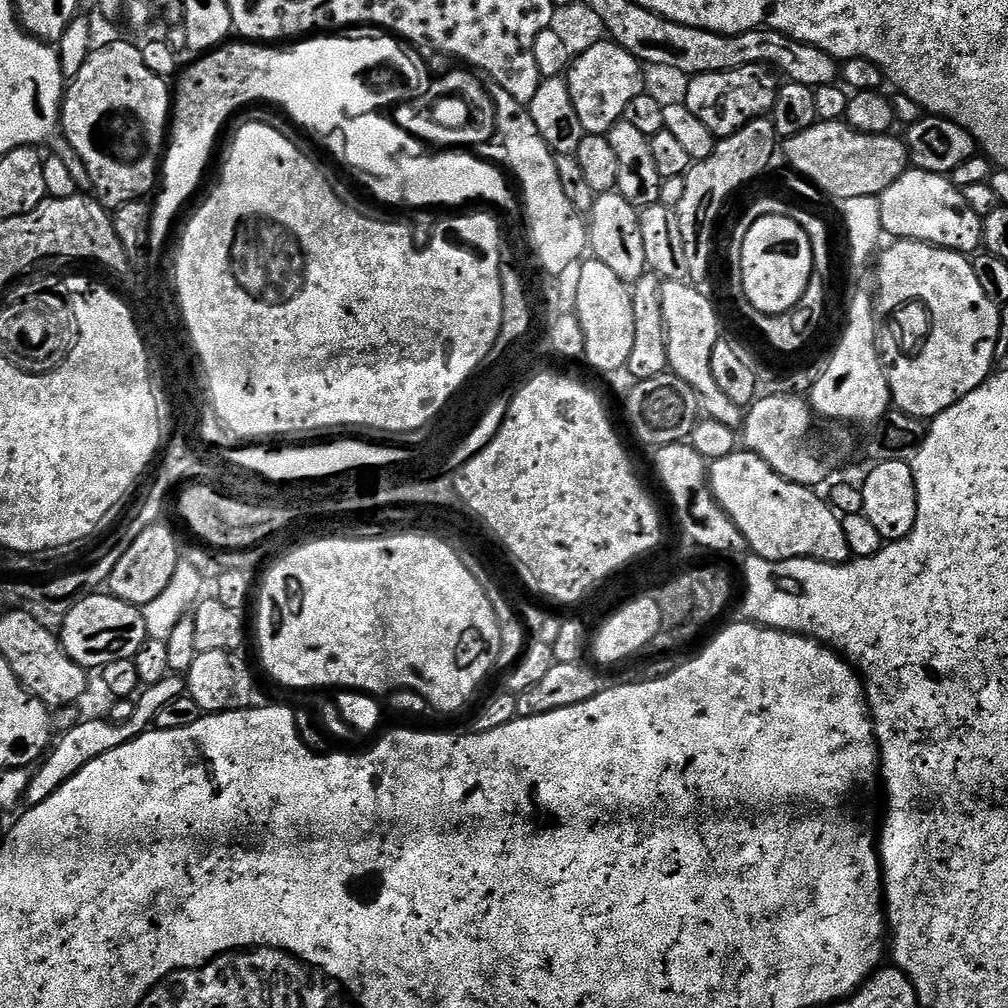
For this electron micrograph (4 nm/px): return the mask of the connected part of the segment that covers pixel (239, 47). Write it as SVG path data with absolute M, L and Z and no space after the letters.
M336 34L304 38L293 43L296 44L293 48L265 46L260 42L232 43L225 42L203 53L185 72L183 69L175 81L174 99L170 104L170 139L162 156L162 187L152 213L152 234L157 241L167 238L172 219L195 194L224 123L243 104L252 104L255 100L281 104L304 130L328 128L328 132L332 132L332 124L340 128L340 112L356 116L356 120L348 120L348 156L352 156L352 164L360 164L360 169L368 168L368 172L380 172L384 180L396 180L400 192L408 192L408 206L416 200L464 200L464 196L514 200L513 189L508 189L504 181L505 173L495 163L487 164L467 151L460 156L440 156L440 160L432 160L432 156L424 156L420 148L408 148L404 136L400 136L400 140L388 136L388 124L384 124L384 120L360 116L360 112L368 112L368 100L364 100L368 88L364 88L360 80L356 80L360 92L348 90L348 84L344 84L344 56L340 56Z

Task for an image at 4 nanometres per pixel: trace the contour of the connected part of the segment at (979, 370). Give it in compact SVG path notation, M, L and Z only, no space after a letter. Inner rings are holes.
M896 240L888 249L878 256L880 265L876 268L875 302L897 304L908 296L924 296L936 312L936 332L932 332L932 344L924 348L920 360L893 359L891 368L887 369L888 385L892 391L892 402L905 416L915 416L921 422L928 422L938 414L950 410L963 396L978 390L993 375L992 363L997 363L995 347L998 346L1000 326L1000 308L990 298L986 298L978 277L974 274L971 259L963 252L952 252L948 248L939 248L921 240Z

